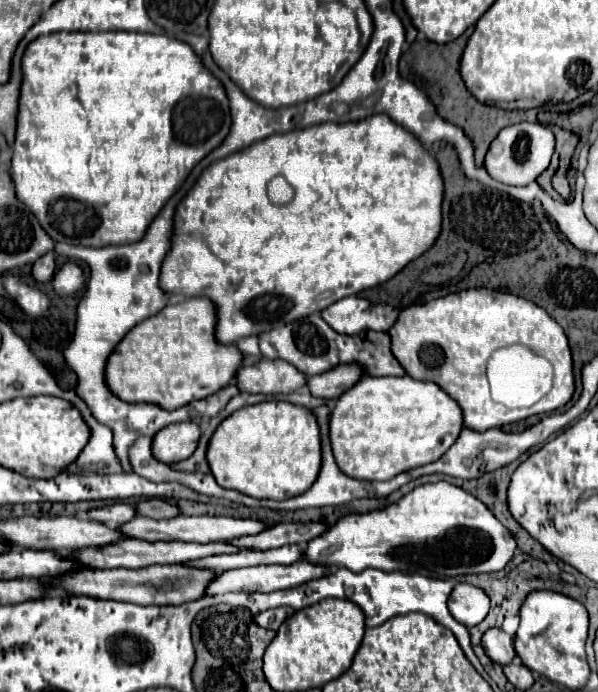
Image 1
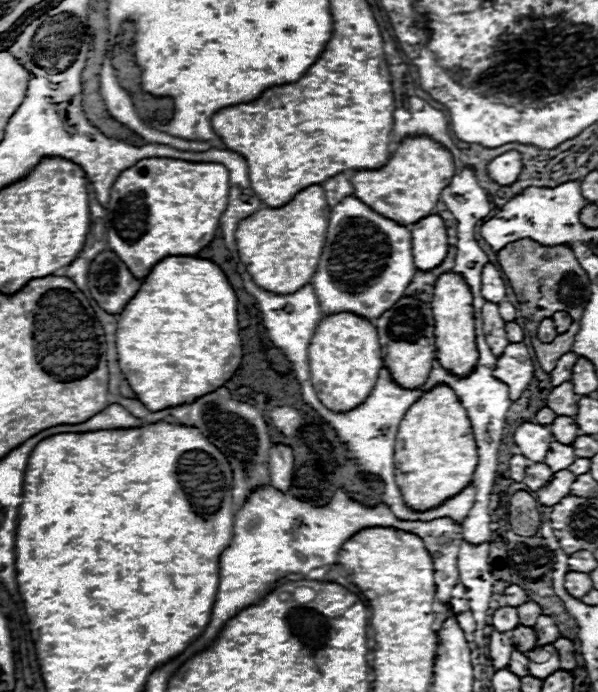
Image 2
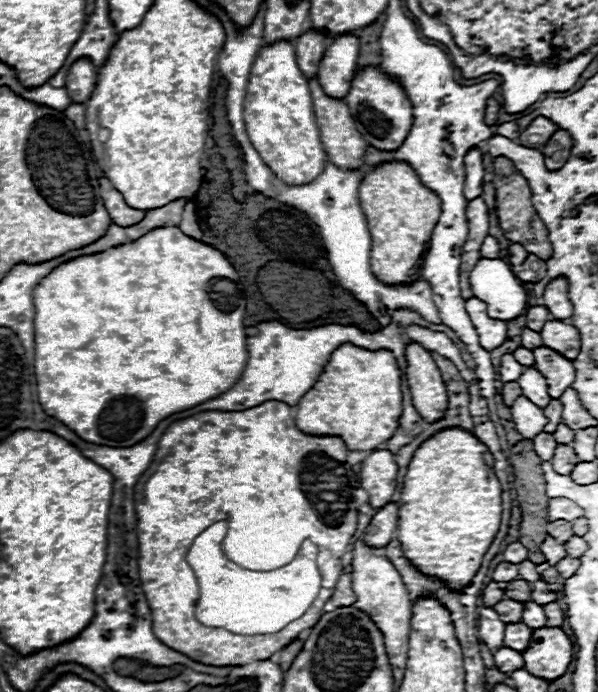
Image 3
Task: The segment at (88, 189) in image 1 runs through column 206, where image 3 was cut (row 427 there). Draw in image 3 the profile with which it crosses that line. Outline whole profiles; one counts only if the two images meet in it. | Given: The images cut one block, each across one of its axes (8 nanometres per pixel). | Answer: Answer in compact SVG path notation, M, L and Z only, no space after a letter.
M178 226L154 228L148 234L140 236L138 240L126 242L124 246L114 246L112 250L104 250L98 254L78 256L56 266L48 276L44 276L36 284L34 308L36 308L34 370L36 370L36 384L38 384L38 400L48 416L54 416L56 420L64 422L86 442L96 442L106 446L134 446L136 442L144 440L156 428L156 424L166 416L188 410L232 388L240 380L240 374L248 360L246 334L244 334L246 298L244 298L238 272L220 250L186 236Z

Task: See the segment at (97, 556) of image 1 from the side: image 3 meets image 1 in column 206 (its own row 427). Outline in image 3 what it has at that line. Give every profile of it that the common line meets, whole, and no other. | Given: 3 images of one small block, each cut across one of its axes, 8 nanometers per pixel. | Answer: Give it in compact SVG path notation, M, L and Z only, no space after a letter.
M552 398L552 402L544 408L544 414L546 414L546 418L548 418L548 424L544 426L544 432L554 432L556 430L556 426L562 422L562 404L558 402L558 400L554 400Z

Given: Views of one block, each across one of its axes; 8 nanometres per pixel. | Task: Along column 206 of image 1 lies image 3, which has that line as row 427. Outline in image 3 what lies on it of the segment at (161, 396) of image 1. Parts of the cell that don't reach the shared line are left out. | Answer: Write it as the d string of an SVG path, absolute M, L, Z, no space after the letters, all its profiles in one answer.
M350 342L336 348L316 386L296 404L296 426L306 434L340 436L350 450L374 450L392 438L402 414L402 372L388 350L364 350Z

